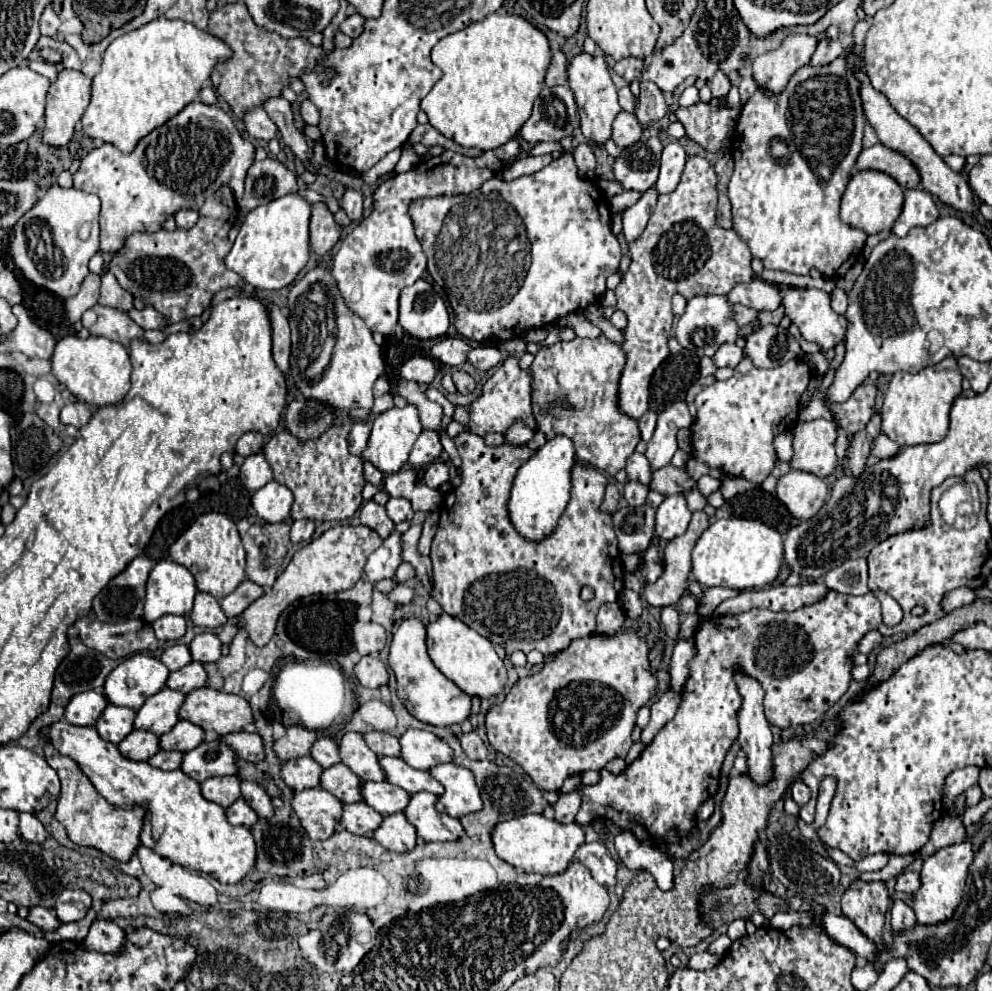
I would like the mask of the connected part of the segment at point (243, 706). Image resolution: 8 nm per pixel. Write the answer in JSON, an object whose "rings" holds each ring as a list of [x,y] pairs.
{"rings":[[[200,688],[186,694],[180,718],[204,728],[206,732],[212,730],[218,736],[242,732],[246,724],[254,722],[246,698],[218,692],[214,688]]]}

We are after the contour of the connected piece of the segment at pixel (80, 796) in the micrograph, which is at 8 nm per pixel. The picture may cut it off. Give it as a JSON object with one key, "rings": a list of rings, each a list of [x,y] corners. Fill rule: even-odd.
{"rings":[[[50,742],[44,744],[46,752],[46,762],[58,772],[60,782],[62,782],[62,792],[58,798],[58,808],[56,808],[56,818],[58,822],[66,828],[66,834],[72,842],[80,846],[90,846],[96,848],[114,860],[128,862],[130,856],[136,852],[140,846],[140,828],[142,828],[142,818],[144,818],[144,808],[134,806],[134,808],[118,808],[108,804],[92,786],[92,782],[84,776],[84,772],[78,768],[78,764],[62,756]]]}

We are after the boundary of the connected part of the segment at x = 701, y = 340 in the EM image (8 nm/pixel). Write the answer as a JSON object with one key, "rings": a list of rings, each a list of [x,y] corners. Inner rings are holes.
{"rings":[[[716,294],[694,296],[692,300],[688,300],[686,312],[680,316],[674,334],[676,334],[676,340],[680,342],[682,348],[694,352],[700,358],[702,356],[712,358],[722,344],[726,344],[726,342],[734,344],[738,338],[738,324],[732,318],[732,304],[728,302],[726,296],[716,296]]]}

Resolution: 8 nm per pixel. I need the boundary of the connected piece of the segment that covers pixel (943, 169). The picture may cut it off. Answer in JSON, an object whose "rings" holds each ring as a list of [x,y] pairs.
{"rings":[[[856,70],[856,76],[860,78],[862,86],[860,86],[860,94],[862,94],[862,104],[864,104],[864,114],[866,114],[866,120],[874,126],[880,142],[892,150],[898,150],[902,152],[906,158],[910,158],[918,172],[920,172],[920,178],[922,178],[922,186],[926,192],[930,192],[932,196],[940,198],[946,206],[952,206],[956,208],[958,212],[964,212],[968,216],[972,216],[976,212],[976,200],[972,196],[972,190],[968,186],[968,182],[964,180],[964,176],[960,172],[954,172],[952,168],[948,168],[944,164],[944,160],[932,150],[932,146],[918,134],[918,130],[914,126],[910,126],[890,104],[888,100],[876,92],[872,86],[870,86],[870,80],[866,76],[864,70]]]}

